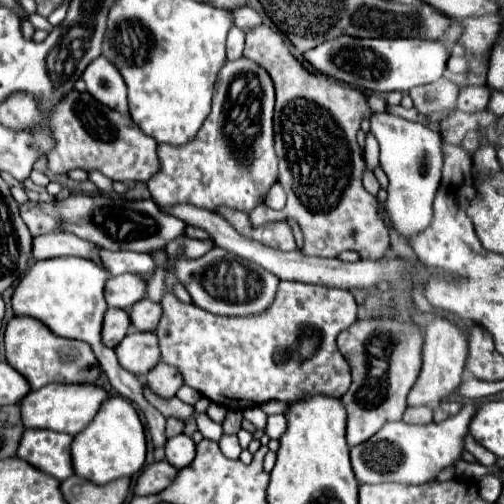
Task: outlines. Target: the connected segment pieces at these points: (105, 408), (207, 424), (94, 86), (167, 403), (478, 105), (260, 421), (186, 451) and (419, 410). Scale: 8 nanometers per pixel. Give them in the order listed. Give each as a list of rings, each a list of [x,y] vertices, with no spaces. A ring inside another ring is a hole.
[[[109,396],[91,424],[73,438],[71,458],[75,474],[97,484],[137,474],[145,464],[145,432],[133,404],[123,396]]]
[[[206,413],[196,415],[196,424],[203,437],[209,440],[218,442],[223,434],[221,424],[213,422]]]
[[[105,56],[95,58],[85,70],[85,84],[87,92],[95,100],[123,116],[129,116],[125,80],[111,60],[105,60]]]
[[[145,388],[145,398],[147,398],[165,418],[179,418],[179,420],[185,422],[185,420],[189,420],[191,416],[195,416],[193,406],[181,402],[179,398],[169,398],[169,400],[165,400],[165,398],[155,396],[149,388]]]
[[[465,86],[459,92],[457,108],[463,112],[479,112],[479,110],[487,108],[489,94],[491,94],[489,86]]]
[[[247,408],[247,410],[243,410],[243,416],[245,416],[249,422],[253,422],[257,428],[265,430],[267,416],[263,414],[263,410],[261,410],[261,408]]]
[[[179,434],[175,438],[169,438],[165,444],[165,456],[167,462],[175,468],[185,468],[195,458],[195,442],[187,434]]]
[[[409,406],[403,420],[409,424],[429,424],[433,420],[433,410],[429,406]]]

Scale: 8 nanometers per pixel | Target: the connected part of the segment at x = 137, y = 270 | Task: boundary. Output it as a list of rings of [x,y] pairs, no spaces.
[[[101,250],[101,260],[113,276],[129,272],[129,274],[141,276],[141,280],[145,280],[145,282],[149,282],[153,278],[153,272],[157,268],[149,254],[137,254],[137,252],[125,252],[125,250],[123,252]]]

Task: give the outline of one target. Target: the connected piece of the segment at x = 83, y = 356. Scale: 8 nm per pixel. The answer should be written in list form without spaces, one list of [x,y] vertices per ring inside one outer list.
[[[11,318],[5,328],[5,352],[7,364],[13,366],[29,384],[31,390],[39,390],[47,384],[95,384],[101,376],[101,366],[93,350],[81,340],[65,340],[53,336],[39,320]]]

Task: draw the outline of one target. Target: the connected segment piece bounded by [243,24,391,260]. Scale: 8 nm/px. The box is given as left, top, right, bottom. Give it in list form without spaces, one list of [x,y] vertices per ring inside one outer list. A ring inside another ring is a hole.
[[[265,24],[245,32],[245,52],[243,56],[261,64],[273,80],[275,86],[275,152],[279,158],[279,184],[287,192],[287,204],[283,210],[253,210],[249,220],[253,226],[263,226],[273,220],[295,220],[305,236],[303,254],[335,258],[345,250],[355,250],[363,260],[379,260],[391,248],[389,230],[379,214],[379,202],[363,188],[365,160],[357,144],[357,132],[361,130],[361,120],[371,118],[373,110],[369,106],[367,94],[349,84],[341,84],[323,74],[309,74],[301,62],[291,54],[291,43],[281,32]]]

